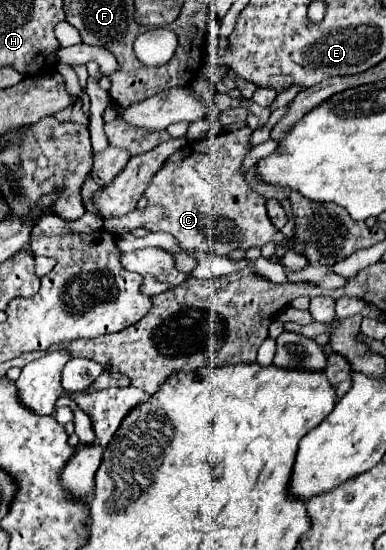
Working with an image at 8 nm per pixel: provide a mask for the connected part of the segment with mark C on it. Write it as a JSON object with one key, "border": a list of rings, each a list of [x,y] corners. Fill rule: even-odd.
{"border":[[[243,127],[187,143],[181,151],[173,153],[151,179],[145,191],[147,207],[143,211],[131,211],[125,219],[109,219],[109,229],[119,235],[135,227],[165,231],[171,233],[185,251],[211,251],[217,255],[229,255],[233,249],[263,247],[267,241],[281,243],[283,235],[273,227],[267,215],[265,197],[249,187],[241,169],[253,149],[249,141],[251,129]]]}

